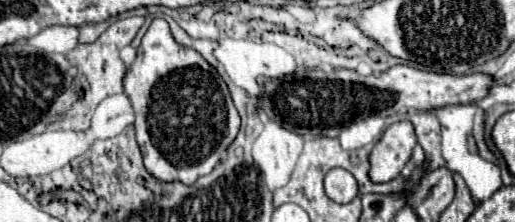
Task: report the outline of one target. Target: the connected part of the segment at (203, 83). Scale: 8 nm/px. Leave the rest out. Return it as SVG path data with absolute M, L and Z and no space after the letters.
M155 18L145 32L141 46L137 48L135 62L127 68L123 78L123 90L129 96L135 110L135 132L143 154L145 168L151 176L163 182L185 182L193 184L199 176L209 174L219 162L221 150L229 146L239 132L239 114L229 96L227 84L217 74L217 70L203 60L193 48L185 48L171 36L169 24L163 18Z

